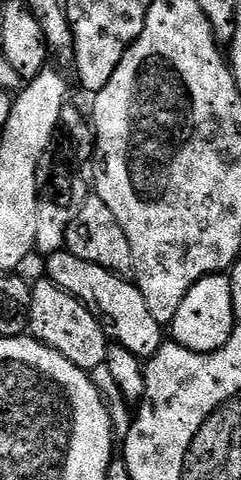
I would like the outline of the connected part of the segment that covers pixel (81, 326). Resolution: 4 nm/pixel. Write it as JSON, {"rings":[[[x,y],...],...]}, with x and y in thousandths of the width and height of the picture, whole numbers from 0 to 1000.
{"rings":[[[166,577],[162,583],[129,590],[120,690],[162,713],[237,727],[253,744],[286,744],[303,760],[320,760],[353,775],[394,773],[402,760],[440,752],[452,708],[407,660],[332,623],[311,623],[286,610],[270,610],[270,602],[253,602],[191,577]]]}

